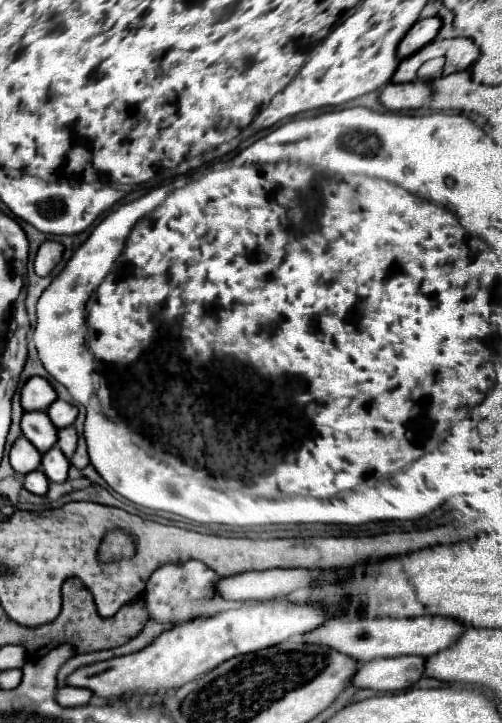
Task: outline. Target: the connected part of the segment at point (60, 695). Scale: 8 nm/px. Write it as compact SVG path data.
M64 687L58 689L56 699L60 705L64 707L80 707L80 705L88 705L92 693L88 689L80 689L80 687Z

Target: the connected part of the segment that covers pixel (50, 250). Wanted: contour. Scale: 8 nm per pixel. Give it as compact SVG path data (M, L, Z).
M46 241L40 245L38 249L38 255L34 259L34 271L38 277L46 277L62 259L62 253L64 253L64 247L62 243L56 243L56 241Z

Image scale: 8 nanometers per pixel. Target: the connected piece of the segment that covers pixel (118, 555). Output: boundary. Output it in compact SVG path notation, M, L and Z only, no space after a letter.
M112 531L104 537L102 551L104 551L104 559L122 559L122 557L132 557L136 545L126 533Z

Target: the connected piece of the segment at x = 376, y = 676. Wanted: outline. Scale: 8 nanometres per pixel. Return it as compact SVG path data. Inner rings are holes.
M416 655L374 659L374 661L362 663L356 669L350 683L356 689L402 691L414 685L422 677L422 669L424 669L424 659Z

